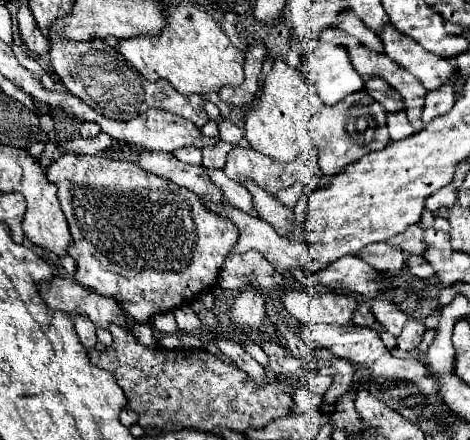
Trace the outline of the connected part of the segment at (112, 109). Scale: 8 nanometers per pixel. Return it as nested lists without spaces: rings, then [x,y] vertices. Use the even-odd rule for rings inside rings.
[[[49,36],[51,40],[51,62],[55,68],[55,74],[61,78],[61,82],[67,86],[67,90],[75,96],[79,96],[83,102],[87,102],[93,110],[105,114],[107,118],[117,120],[129,120],[147,108],[161,108],[175,116],[181,116],[185,120],[191,120],[197,128],[201,128],[209,116],[203,110],[203,98],[197,94],[183,96],[173,86],[167,84],[167,80],[149,82],[141,72],[137,72],[121,54],[117,54],[115,48],[107,48],[101,40],[93,42],[73,42],[57,36]]]

